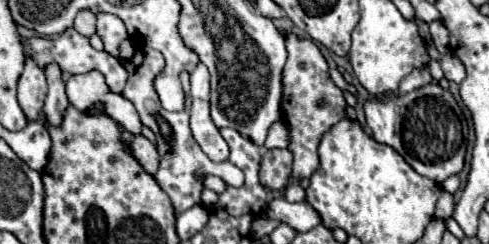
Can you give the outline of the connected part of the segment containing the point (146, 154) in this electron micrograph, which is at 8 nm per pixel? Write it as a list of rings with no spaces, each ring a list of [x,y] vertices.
[[[135,136],[129,146],[131,146],[131,152],[133,152],[135,160],[149,174],[155,174],[157,168],[159,168],[159,152],[157,152],[157,146],[153,142],[149,142],[145,136]]]

